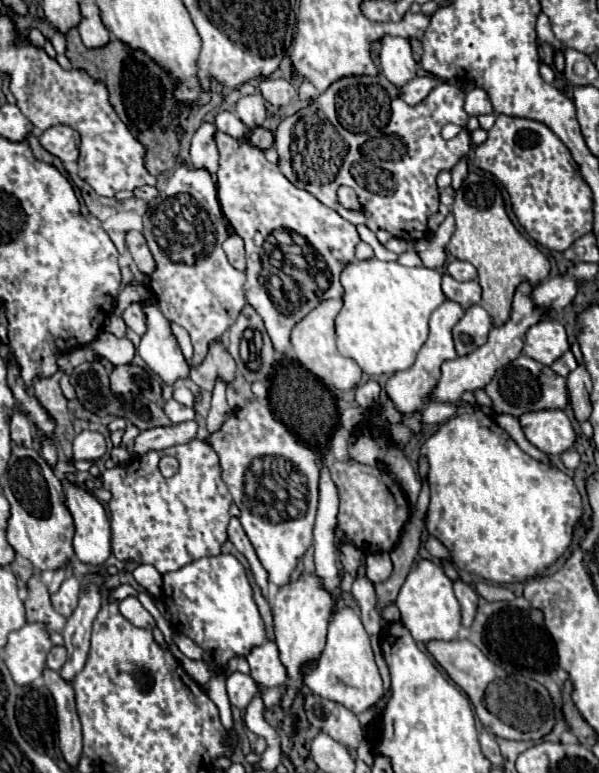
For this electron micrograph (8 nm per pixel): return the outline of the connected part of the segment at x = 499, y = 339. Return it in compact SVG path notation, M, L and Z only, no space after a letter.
M523 282L515 294L515 300L513 300L513 314L511 318L499 326L499 328L493 328L489 332L489 338L487 342L477 348L475 352L467 354L467 356L461 356L461 358L455 358L455 360L449 360L441 366L441 378L439 382L435 384L435 388L431 390L429 398L431 400L437 400L437 402L457 402L461 400L463 392L475 392L479 388L485 388L485 384L489 384L489 380L493 378L493 374L505 366L507 362L511 362L513 358L517 358L523 350L523 342L525 342L525 332L537 324L539 320L545 320L549 318L547 314L543 314L539 308L535 308L535 304L531 302L531 286L527 282Z

